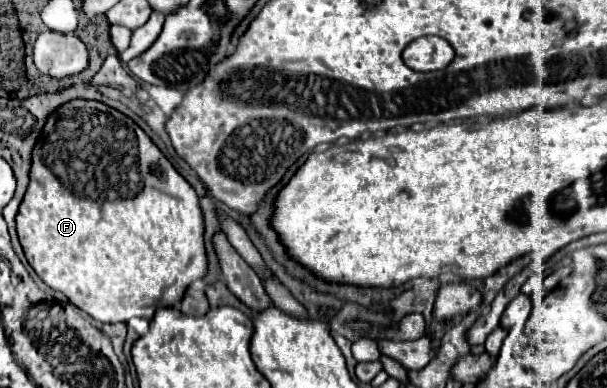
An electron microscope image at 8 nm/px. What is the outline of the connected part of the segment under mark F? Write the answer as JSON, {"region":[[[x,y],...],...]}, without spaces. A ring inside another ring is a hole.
{"region":[[[71,101],[57,109],[47,121],[45,133],[39,137],[33,149],[33,167],[31,181],[25,193],[25,199],[17,213],[17,235],[29,265],[35,273],[55,291],[61,291],[71,303],[75,303],[81,311],[89,313],[93,319],[101,323],[127,323],[133,317],[141,317],[151,321],[159,307],[175,307],[189,289],[189,285],[207,275],[207,255],[205,255],[205,221],[199,205],[199,197],[193,187],[175,171],[175,167],[167,161],[167,157],[153,145],[153,141],[123,113],[97,103],[97,101]]]}

